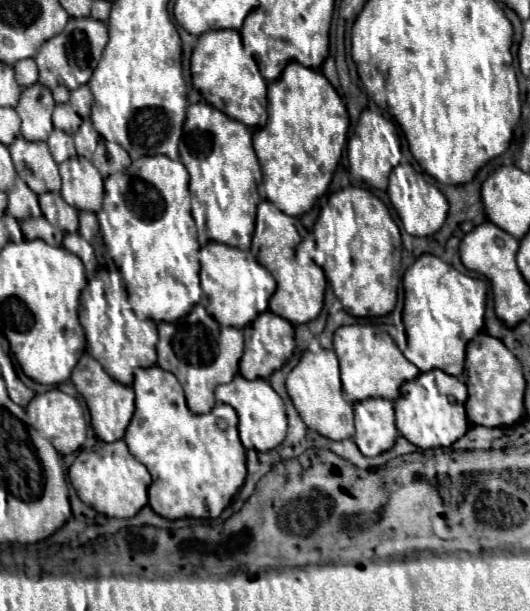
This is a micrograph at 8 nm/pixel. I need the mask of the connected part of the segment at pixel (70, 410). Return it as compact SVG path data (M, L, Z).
M53 387L42 393L36 395L28 407L26 407L26 425L28 426L28 433L32 441L33 437L41 443L51 443L56 447L58 453L66 455L66 453L74 453L82 447L84 439L86 439L86 419L84 419L84 411L82 405L76 397L62 393L57 387Z

